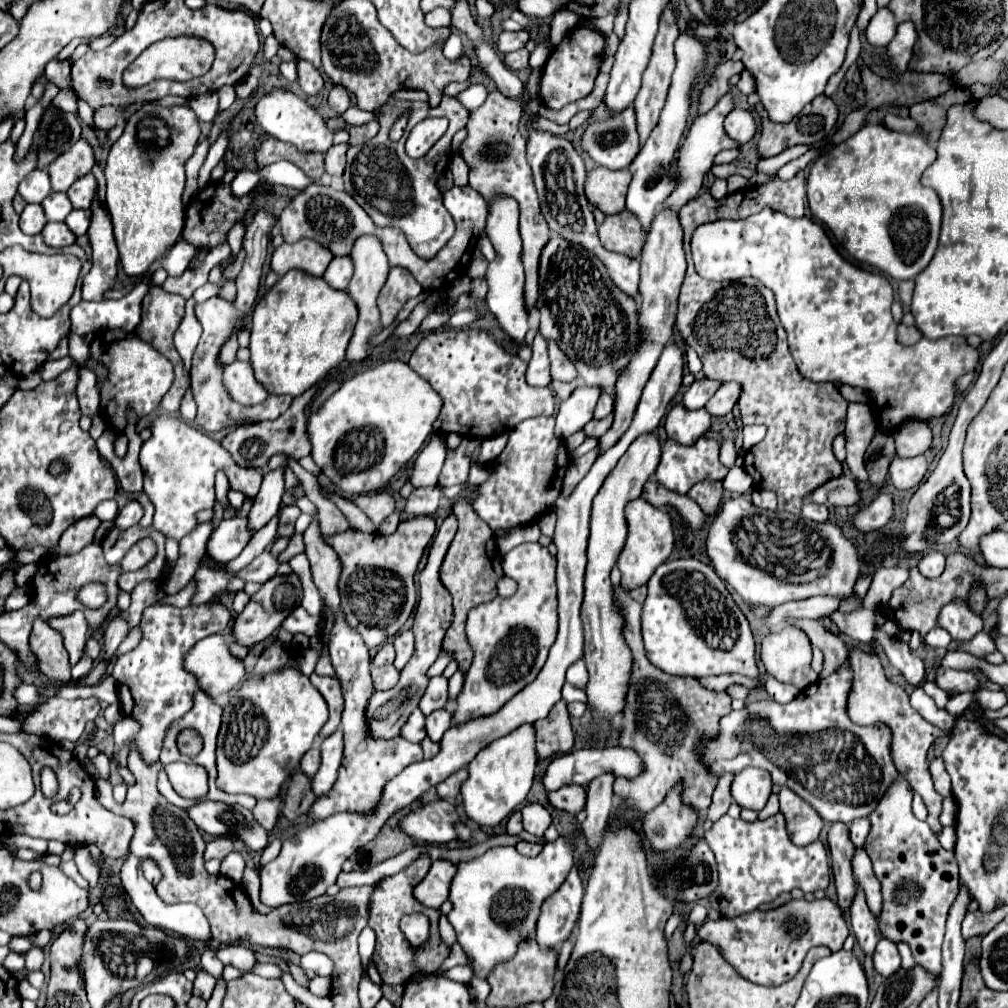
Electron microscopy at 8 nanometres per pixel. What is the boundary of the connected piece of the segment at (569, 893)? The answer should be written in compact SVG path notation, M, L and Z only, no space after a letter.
M572 868L560 890L556 890L556 894L552 894L552 898L548 898L548 902L542 906L536 926L536 942L540 948L558 950L562 942L570 938L580 914L582 896L584 888L578 870Z

